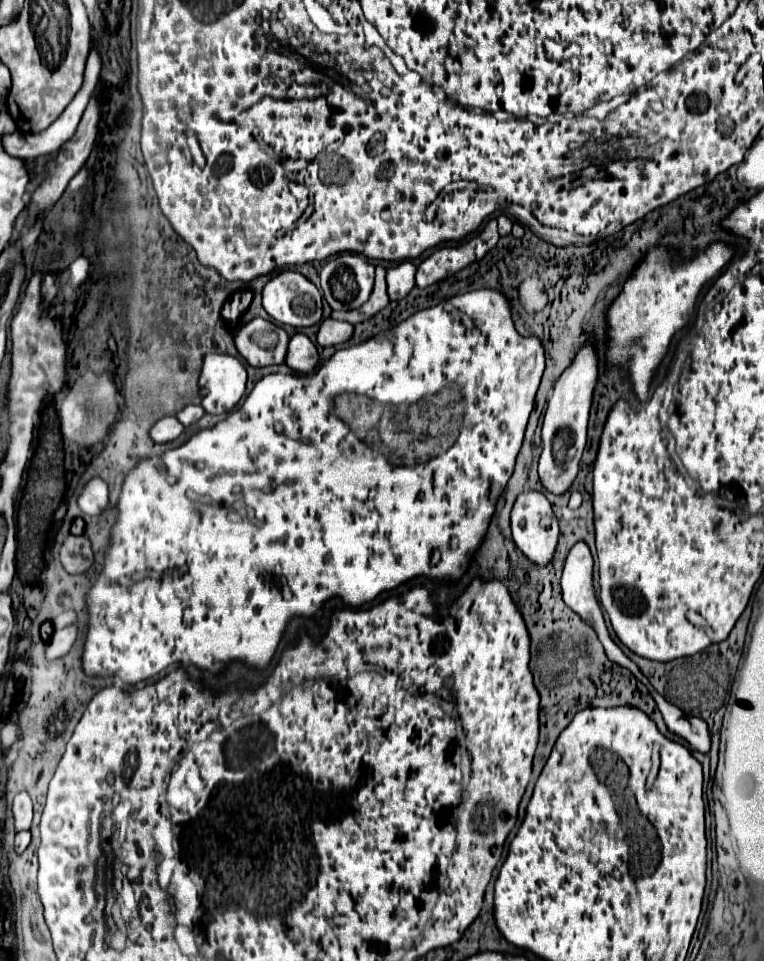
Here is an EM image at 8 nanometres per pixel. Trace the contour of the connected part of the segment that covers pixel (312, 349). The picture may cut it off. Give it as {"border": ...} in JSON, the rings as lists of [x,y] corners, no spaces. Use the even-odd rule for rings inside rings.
{"border":[[[295,333],[289,339],[289,349],[287,349],[287,357],[285,363],[297,371],[297,373],[309,373],[315,369],[317,365],[317,347],[309,341],[307,335],[303,333]]]}

